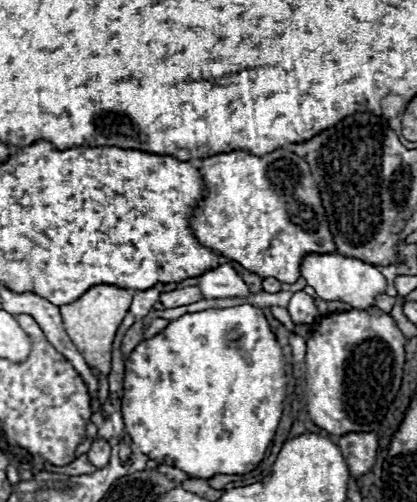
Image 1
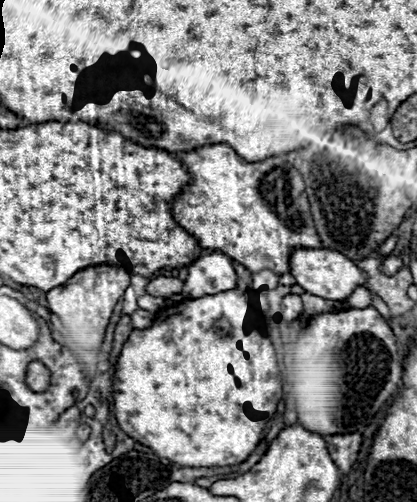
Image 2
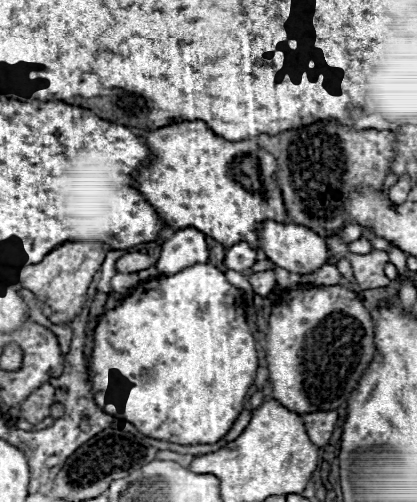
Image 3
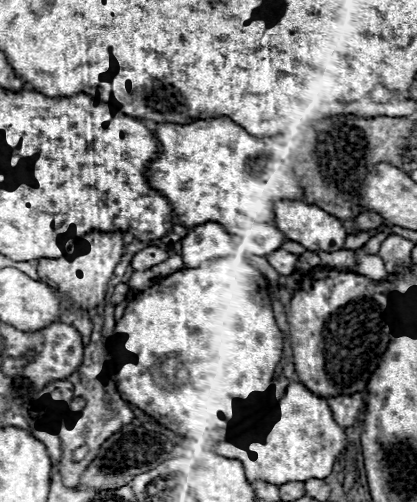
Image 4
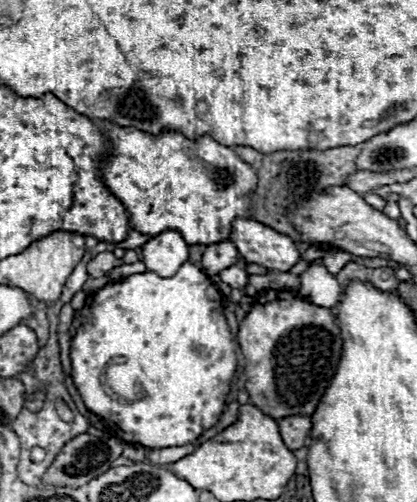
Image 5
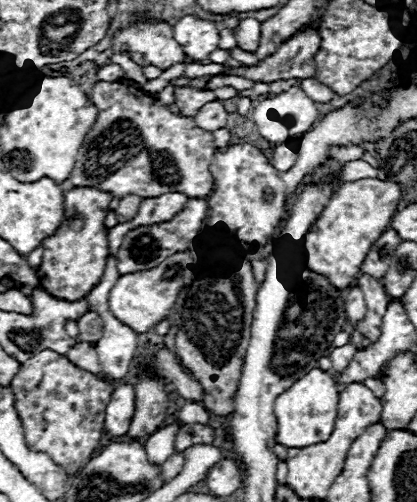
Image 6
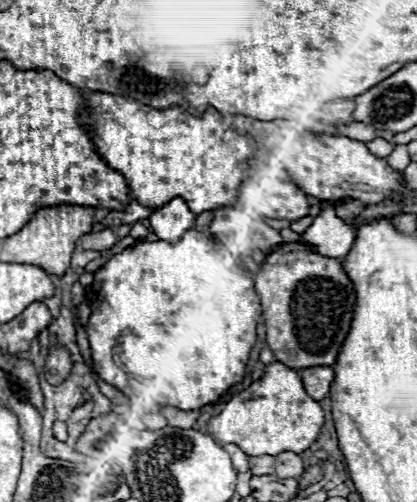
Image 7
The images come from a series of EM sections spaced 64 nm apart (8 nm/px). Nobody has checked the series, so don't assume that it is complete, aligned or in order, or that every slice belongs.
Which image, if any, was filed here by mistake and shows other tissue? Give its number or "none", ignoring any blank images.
6

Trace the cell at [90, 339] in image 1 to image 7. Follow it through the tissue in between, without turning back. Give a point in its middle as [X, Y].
[48, 240]

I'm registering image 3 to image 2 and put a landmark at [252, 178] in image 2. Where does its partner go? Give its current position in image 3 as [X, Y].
[228, 156]

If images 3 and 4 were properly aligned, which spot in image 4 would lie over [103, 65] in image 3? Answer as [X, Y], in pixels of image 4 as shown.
[127, 60]

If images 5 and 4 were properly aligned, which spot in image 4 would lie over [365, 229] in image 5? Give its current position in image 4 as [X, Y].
[405, 201]

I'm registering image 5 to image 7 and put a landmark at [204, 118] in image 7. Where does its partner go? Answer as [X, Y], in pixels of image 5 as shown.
[201, 150]

